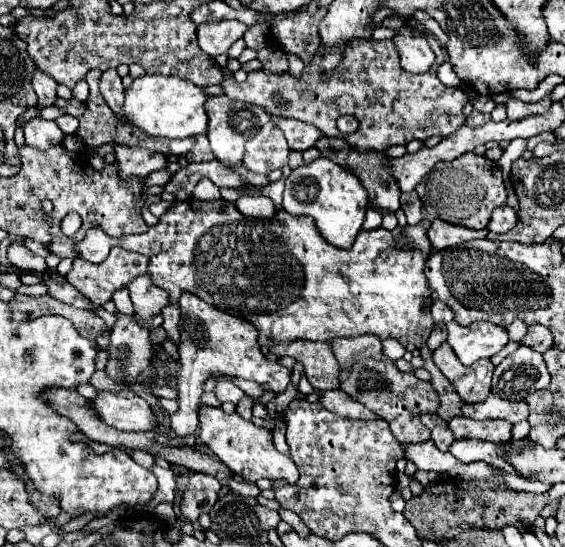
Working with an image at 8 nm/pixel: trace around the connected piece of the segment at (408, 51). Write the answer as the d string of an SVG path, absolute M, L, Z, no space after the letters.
M412 26L400 28L400 34L396 38L392 38L392 42L398 48L402 68L412 74L422 74L432 68L436 56L424 38L412 36L412 30L414 30Z

